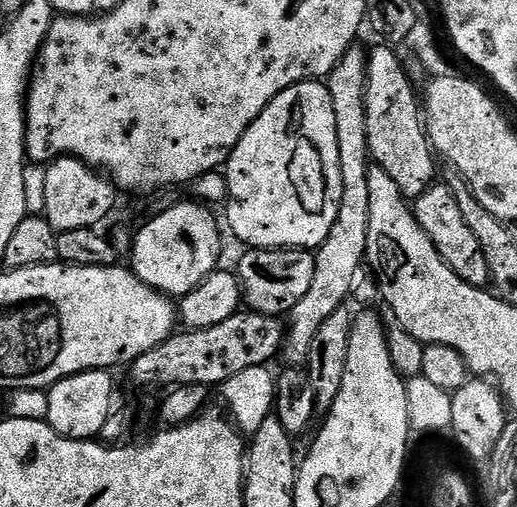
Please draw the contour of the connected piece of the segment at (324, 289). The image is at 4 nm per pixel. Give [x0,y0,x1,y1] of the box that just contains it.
[282,46,370,366]

